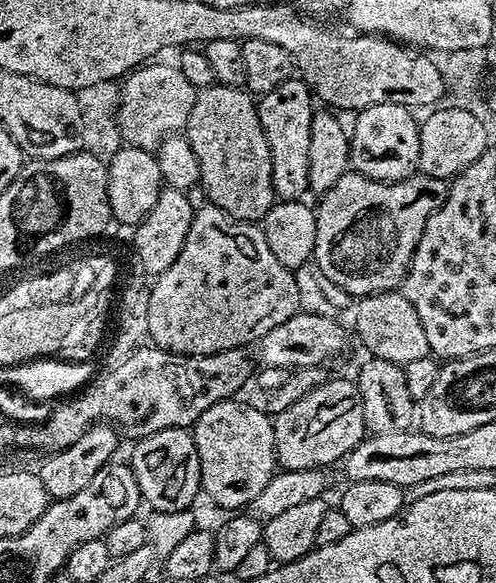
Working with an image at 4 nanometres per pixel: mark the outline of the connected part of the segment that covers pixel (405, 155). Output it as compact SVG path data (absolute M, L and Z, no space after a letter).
M379 104L378 106L372 106L366 110L360 111L356 115L357 123L354 124L353 130L351 126L351 166L356 173L363 175L365 178L369 178L372 182L406 182L408 178L418 177L421 168L421 128L418 119L413 119L414 111L408 106L400 106L399 104Z

